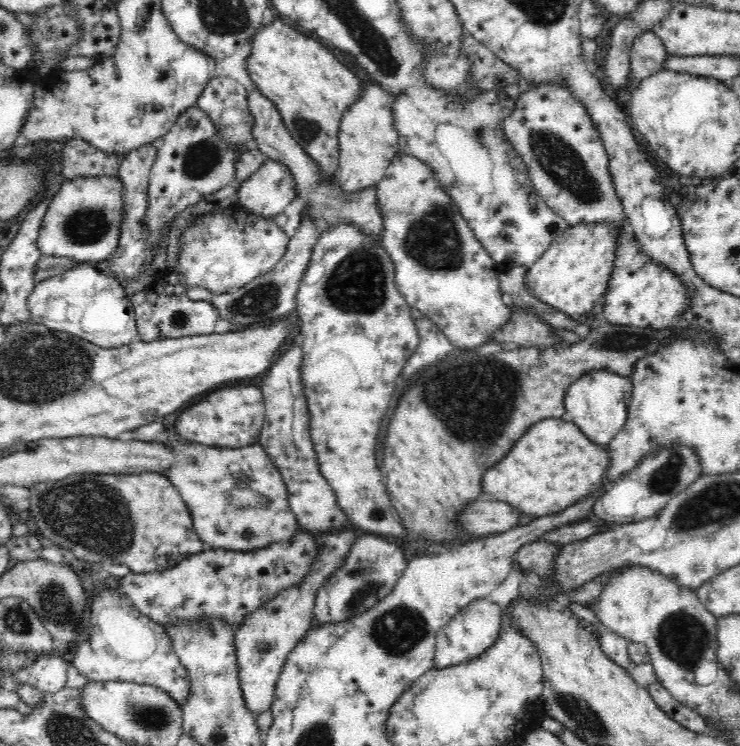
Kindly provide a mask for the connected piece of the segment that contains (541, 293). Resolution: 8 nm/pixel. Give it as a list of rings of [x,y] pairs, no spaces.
[[[608,223],[569,227],[552,242],[546,253],[528,268],[525,286],[530,294],[533,292],[539,300],[570,317],[586,315],[606,294],[610,276],[614,272],[618,238],[620,229],[610,227]]]

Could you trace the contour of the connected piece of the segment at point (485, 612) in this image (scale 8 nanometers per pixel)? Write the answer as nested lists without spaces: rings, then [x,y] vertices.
[[[484,598],[473,600],[438,631],[434,668],[448,668],[448,666],[466,663],[486,652],[496,642],[503,624],[504,618],[498,604]]]

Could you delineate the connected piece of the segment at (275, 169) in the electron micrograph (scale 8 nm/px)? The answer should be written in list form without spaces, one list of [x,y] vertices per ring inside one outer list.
[[[266,160],[260,170],[237,185],[239,204],[266,219],[283,214],[297,195],[290,169],[275,160]]]

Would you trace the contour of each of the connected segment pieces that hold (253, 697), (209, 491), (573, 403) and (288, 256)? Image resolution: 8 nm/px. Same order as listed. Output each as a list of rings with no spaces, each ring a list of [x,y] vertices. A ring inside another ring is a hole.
[[[353,527],[317,534],[318,558],[314,560],[310,574],[304,578],[304,582],[288,590],[282,590],[276,598],[268,600],[262,608],[254,610],[252,614],[246,616],[244,624],[240,624],[240,628],[235,632],[235,649],[242,692],[246,707],[257,720],[264,712],[271,710],[276,682],[287,656],[298,644],[299,639],[312,627],[318,589],[340,565],[343,565],[352,543],[360,535],[362,532]]]
[[[174,432],[174,440],[168,446],[174,452],[174,462],[162,474],[182,494],[188,509],[192,512],[192,522],[202,539],[202,550],[258,550],[268,548],[270,544],[290,542],[294,534],[302,528],[289,505],[286,484],[273,460],[259,443],[244,448],[210,448],[197,442],[180,440]],[[234,486],[250,486],[262,494],[260,506],[238,508],[229,499]]]
[[[590,370],[568,386],[565,394],[566,412],[560,419],[576,425],[594,444],[607,448],[615,434],[625,427],[632,389],[630,376],[620,376],[609,370]]]
[[[304,215],[296,234],[291,238],[284,256],[277,266],[265,276],[256,278],[253,282],[242,287],[233,287],[228,292],[212,294],[202,286],[190,286],[186,288],[186,295],[191,300],[208,300],[216,306],[219,317],[228,320],[235,330],[250,327],[250,324],[268,326],[276,320],[286,320],[286,314],[290,314],[296,308],[296,294],[304,272],[308,269],[312,250],[317,244],[316,225],[314,219]]]

